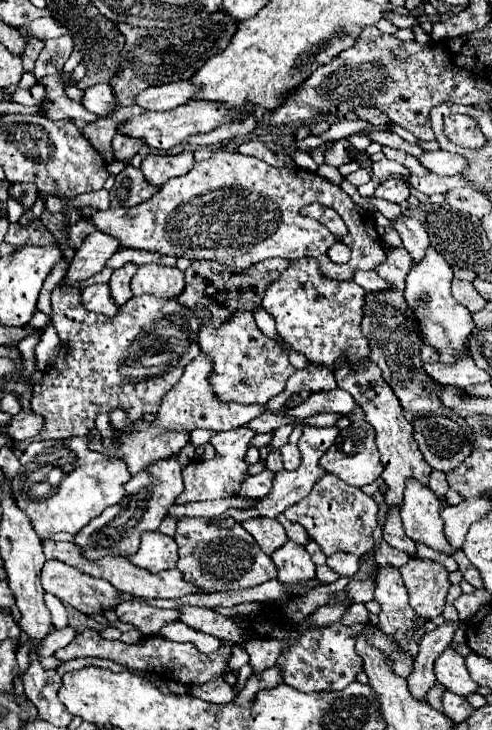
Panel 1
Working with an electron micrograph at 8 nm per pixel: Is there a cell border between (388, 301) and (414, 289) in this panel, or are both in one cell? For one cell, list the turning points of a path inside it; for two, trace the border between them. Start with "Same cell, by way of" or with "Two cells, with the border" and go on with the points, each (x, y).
Two cells, with the border (412, 266), (405, 278), (403, 296), (406, 305), (413, 309), (418, 322), (418, 331), (421, 333), (424, 345)

